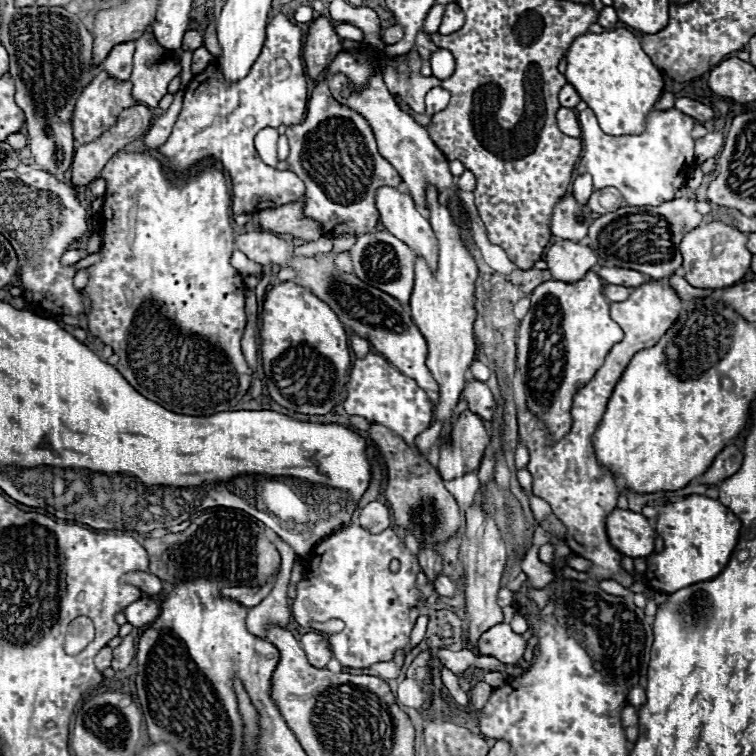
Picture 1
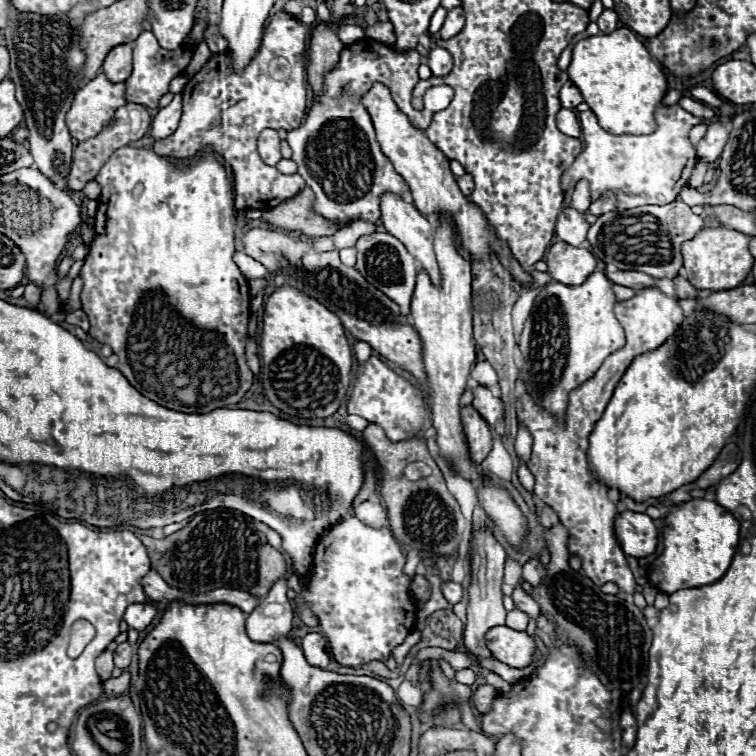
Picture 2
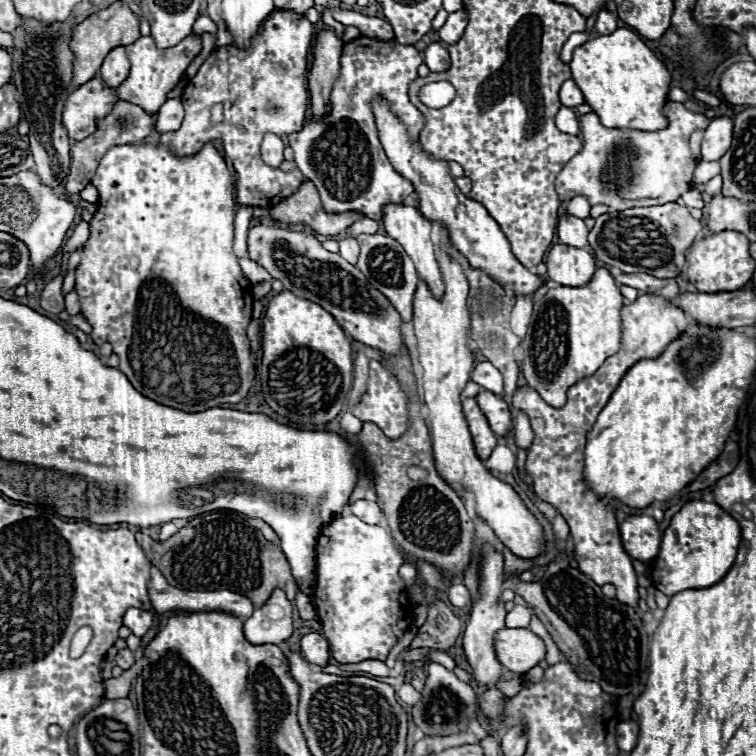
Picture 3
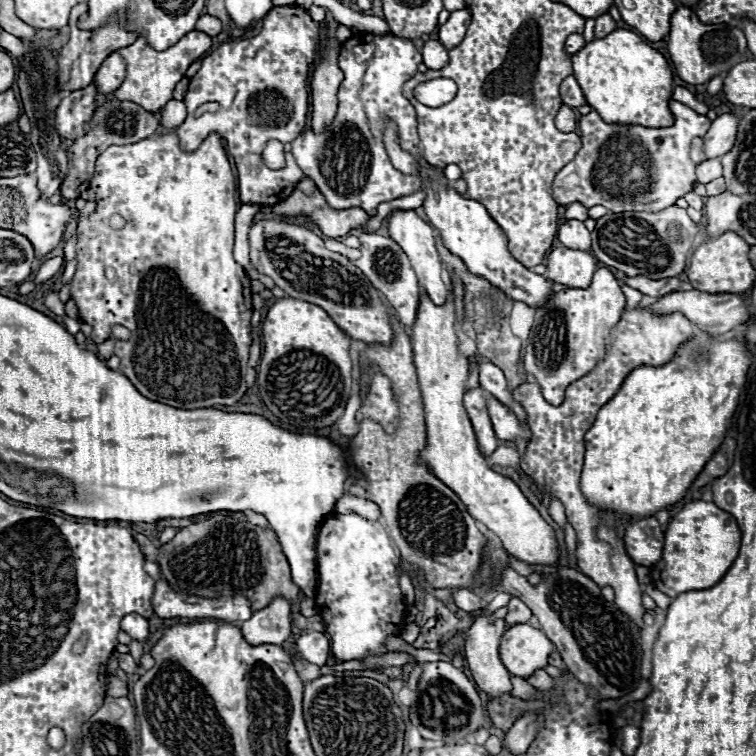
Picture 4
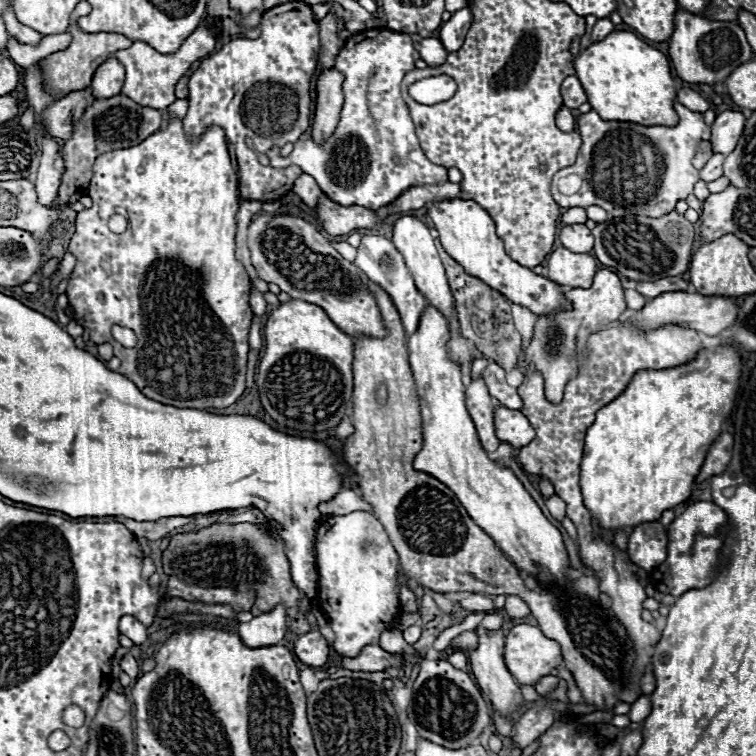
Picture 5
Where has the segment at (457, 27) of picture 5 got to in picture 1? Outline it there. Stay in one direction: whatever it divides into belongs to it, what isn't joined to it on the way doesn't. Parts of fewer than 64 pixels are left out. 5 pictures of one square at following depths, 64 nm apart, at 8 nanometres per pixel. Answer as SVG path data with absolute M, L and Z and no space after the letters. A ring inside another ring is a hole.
M454 2L448 4L444 18L442 18L442 24L440 24L440 34L452 34L452 32L460 30L462 24L464 24L464 14L462 14L460 6Z

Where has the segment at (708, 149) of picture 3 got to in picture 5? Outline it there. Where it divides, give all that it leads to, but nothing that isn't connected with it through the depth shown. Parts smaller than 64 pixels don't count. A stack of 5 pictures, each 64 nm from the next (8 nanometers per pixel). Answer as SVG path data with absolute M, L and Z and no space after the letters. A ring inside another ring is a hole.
M722 112L716 116L716 122L712 124L710 130L710 144L712 144L712 152L714 154L730 154L730 150L734 150L742 130L744 130L744 122L746 116L740 112Z

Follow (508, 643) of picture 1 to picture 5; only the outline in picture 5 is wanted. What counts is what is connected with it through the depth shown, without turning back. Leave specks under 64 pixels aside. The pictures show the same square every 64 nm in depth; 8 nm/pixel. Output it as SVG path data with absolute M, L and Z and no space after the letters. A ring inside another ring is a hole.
M518 624L506 636L504 660L506 660L508 670L516 678L516 682L520 682L520 684L536 684L542 676L548 676L552 668L558 668L558 664L562 664L562 652L560 652L558 642L546 638L538 626Z

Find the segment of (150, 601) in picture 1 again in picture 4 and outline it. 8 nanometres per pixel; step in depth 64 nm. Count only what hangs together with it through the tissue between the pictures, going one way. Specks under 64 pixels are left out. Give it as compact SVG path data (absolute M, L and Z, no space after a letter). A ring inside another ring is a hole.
M126 614L122 620L122 630L128 632L134 640L146 640L148 636L148 620L140 614Z

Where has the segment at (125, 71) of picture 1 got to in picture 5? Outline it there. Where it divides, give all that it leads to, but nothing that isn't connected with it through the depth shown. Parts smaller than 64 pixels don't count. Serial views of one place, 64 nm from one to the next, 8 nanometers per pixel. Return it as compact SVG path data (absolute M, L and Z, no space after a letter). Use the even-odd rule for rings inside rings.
M108 58L106 62L102 62L102 66L98 66L90 88L96 98L112 98L120 94L122 84L124 84L122 64L116 58Z

